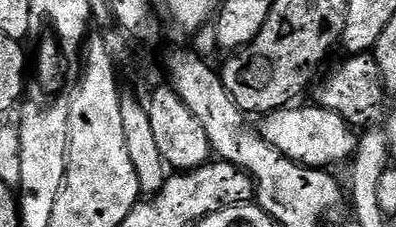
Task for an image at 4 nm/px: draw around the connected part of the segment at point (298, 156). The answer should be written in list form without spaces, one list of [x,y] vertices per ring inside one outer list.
[[[317,103],[301,105],[265,114],[261,118],[262,125],[260,124],[262,138],[272,147],[276,147],[280,155],[313,169],[329,170],[334,167],[330,165],[338,165],[341,161],[349,162],[358,147],[355,130],[347,121],[340,119],[340,115],[323,109]]]

